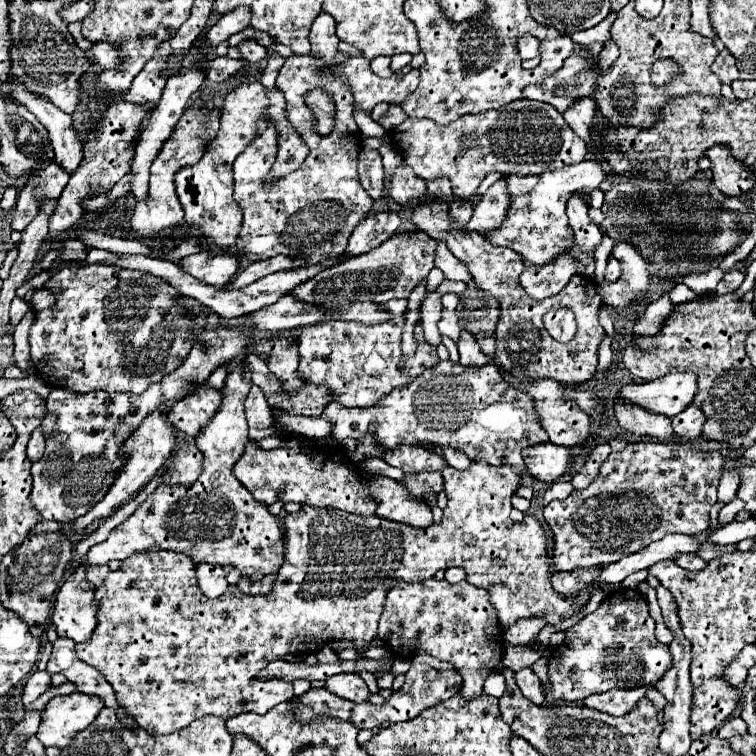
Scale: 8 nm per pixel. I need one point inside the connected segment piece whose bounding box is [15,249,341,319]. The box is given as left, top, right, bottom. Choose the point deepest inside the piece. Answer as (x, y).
(229, 303)

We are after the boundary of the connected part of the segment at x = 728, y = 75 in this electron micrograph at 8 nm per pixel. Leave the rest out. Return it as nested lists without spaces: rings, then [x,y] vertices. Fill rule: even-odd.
[[[723,49],[723,51],[717,55],[715,63],[711,65],[711,71],[713,71],[713,73],[719,77],[719,81],[725,83],[725,85],[731,85],[735,79],[739,79],[739,69],[737,69],[737,65],[735,65],[735,59],[733,59],[733,55],[731,55],[727,49]]]

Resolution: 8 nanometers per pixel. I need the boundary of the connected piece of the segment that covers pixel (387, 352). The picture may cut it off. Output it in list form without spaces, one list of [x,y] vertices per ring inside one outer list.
[[[397,315],[387,323],[361,325],[355,321],[329,321],[323,325],[307,327],[299,335],[299,379],[313,385],[323,385],[329,389],[329,395],[345,407],[371,407],[383,395],[389,395],[393,389],[407,385],[425,369],[431,369],[439,363],[437,349],[429,345],[423,337],[423,327],[417,323],[417,353],[405,357],[401,353],[401,333],[405,327],[405,317]]]

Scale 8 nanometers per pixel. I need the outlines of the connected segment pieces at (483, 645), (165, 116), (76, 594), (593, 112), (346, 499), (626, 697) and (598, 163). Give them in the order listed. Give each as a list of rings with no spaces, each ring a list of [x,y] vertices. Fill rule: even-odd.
[[[427,579],[419,583],[397,583],[393,589],[389,589],[383,615],[377,629],[377,639],[381,639],[385,645],[389,643],[389,651],[395,659],[411,659],[415,651],[425,651],[431,657],[439,661],[447,661],[463,675],[463,687],[467,697],[475,697],[483,691],[483,681],[489,675],[489,671],[501,663],[503,657],[503,637],[501,627],[497,619],[497,611],[489,601],[489,591],[483,591],[467,581],[449,585],[447,581]]]
[[[181,67],[181,71],[179,71],[177,75],[173,75],[173,77],[167,79],[167,85],[165,85],[165,89],[163,89],[161,103],[159,103],[157,109],[153,111],[153,117],[149,119],[149,125],[143,129],[141,139],[139,139],[139,143],[135,145],[135,159],[133,159],[133,163],[131,163],[131,171],[129,171],[129,173],[133,175],[131,191],[133,191],[133,195],[135,195],[137,201],[147,199],[147,195],[149,195],[149,167],[151,167],[151,163],[155,161],[155,155],[159,155],[161,145],[163,145],[163,143],[169,139],[169,135],[173,133],[173,129],[175,129],[179,117],[183,115],[183,111],[185,111],[189,99],[191,99],[191,97],[197,93],[197,89],[201,87],[203,79],[205,79],[203,71],[199,71],[199,69],[195,69],[195,67]]]
[[[79,565],[61,585],[51,619],[59,637],[69,637],[75,643],[81,643],[91,637],[97,625],[95,613],[93,587],[85,579],[85,567]]]
[[[583,97],[581,101],[575,103],[575,107],[571,107],[569,111],[565,111],[565,121],[569,123],[569,127],[575,131],[575,135],[579,135],[585,143],[593,141],[593,121],[597,117],[597,109],[595,109],[595,101],[591,97]]]
[[[287,435],[283,443],[277,449],[265,450],[257,447],[257,443],[249,441],[247,449],[243,451],[241,459],[233,467],[233,475],[253,493],[257,501],[263,501],[265,505],[271,505],[275,501],[295,502],[301,505],[309,505],[319,508],[335,508],[349,513],[359,513],[359,515],[373,515],[377,505],[367,493],[367,487],[363,485],[361,475],[357,473],[357,467],[345,459],[345,451],[341,445],[313,445],[317,449],[315,457],[307,457],[303,453],[303,437],[301,435]]]
[[[635,687],[635,689],[611,689],[601,695],[589,695],[583,699],[583,705],[589,709],[605,711],[609,715],[625,715],[631,711],[639,699],[643,699],[647,693],[647,687]]]
[[[593,157],[571,167],[545,171],[543,175],[533,175],[533,177],[509,175],[507,177],[507,185],[511,193],[509,215],[495,231],[487,235],[487,239],[493,245],[501,245],[517,251],[523,257],[525,265],[549,263],[553,257],[561,255],[571,245],[573,235],[565,215],[565,205],[569,195],[587,187],[589,189],[599,187],[599,183],[607,177],[609,171],[611,165],[603,157]]]

